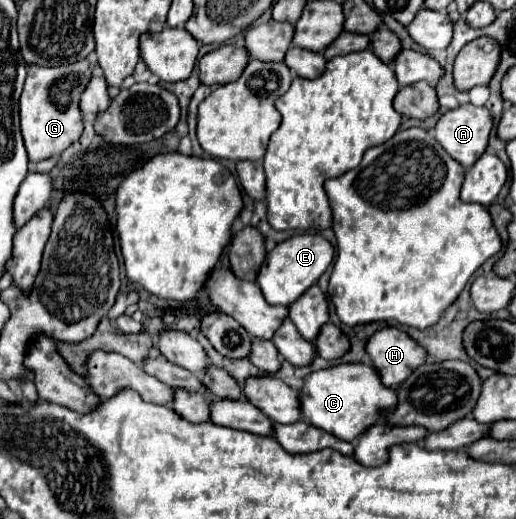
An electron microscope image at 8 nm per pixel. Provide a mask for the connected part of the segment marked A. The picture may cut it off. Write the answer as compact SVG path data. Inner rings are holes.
M461 104L447 110L435 124L435 140L463 168L469 168L487 148L493 120L487 108Z

